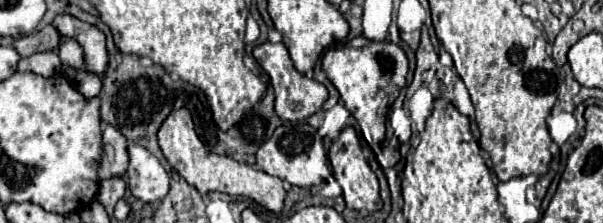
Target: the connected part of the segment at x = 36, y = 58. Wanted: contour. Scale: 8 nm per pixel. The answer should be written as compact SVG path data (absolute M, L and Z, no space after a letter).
M56 51L34 53L30 57L20 59L20 63L18 63L18 71L32 71L32 73L40 73L44 77L58 73L60 67L62 67L62 63L60 63L60 57Z

